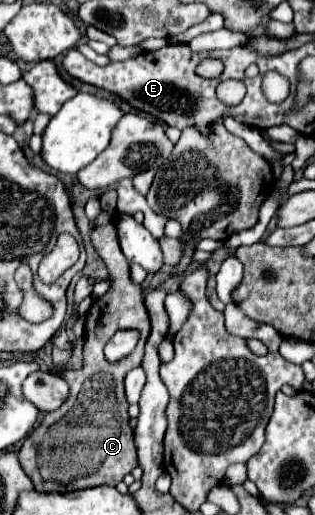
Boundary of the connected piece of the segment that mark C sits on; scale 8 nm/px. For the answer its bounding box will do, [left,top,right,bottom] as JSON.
[18,224,150,492]

